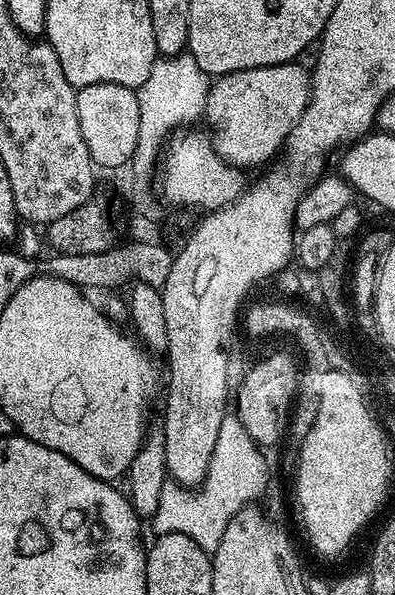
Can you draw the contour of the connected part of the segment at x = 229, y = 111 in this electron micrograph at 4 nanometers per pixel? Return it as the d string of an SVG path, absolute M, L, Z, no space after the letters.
M294 62L223 74L212 82L203 116L211 145L232 168L272 160L304 113L310 95L310 74Z

